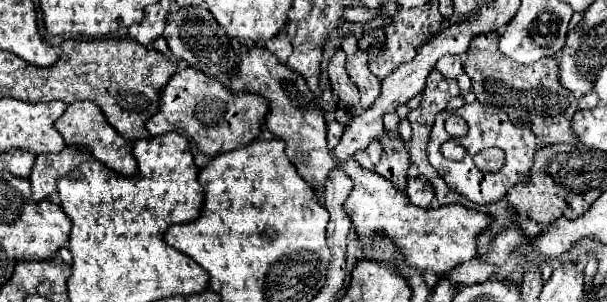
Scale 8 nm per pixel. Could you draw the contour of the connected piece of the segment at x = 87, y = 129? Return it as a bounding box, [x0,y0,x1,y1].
[56,101,138,177]

